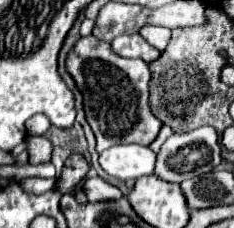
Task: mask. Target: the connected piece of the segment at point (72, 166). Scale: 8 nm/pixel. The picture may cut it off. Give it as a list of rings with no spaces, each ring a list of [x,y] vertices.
[[[71,155],[67,161],[65,161],[65,167],[63,167],[63,173],[61,173],[61,179],[57,181],[55,189],[59,189],[61,193],[75,193],[79,197],[79,201],[87,201],[77,189],[77,183],[81,183],[85,177],[87,177],[87,171],[89,171],[89,163],[85,161],[83,155]]]

